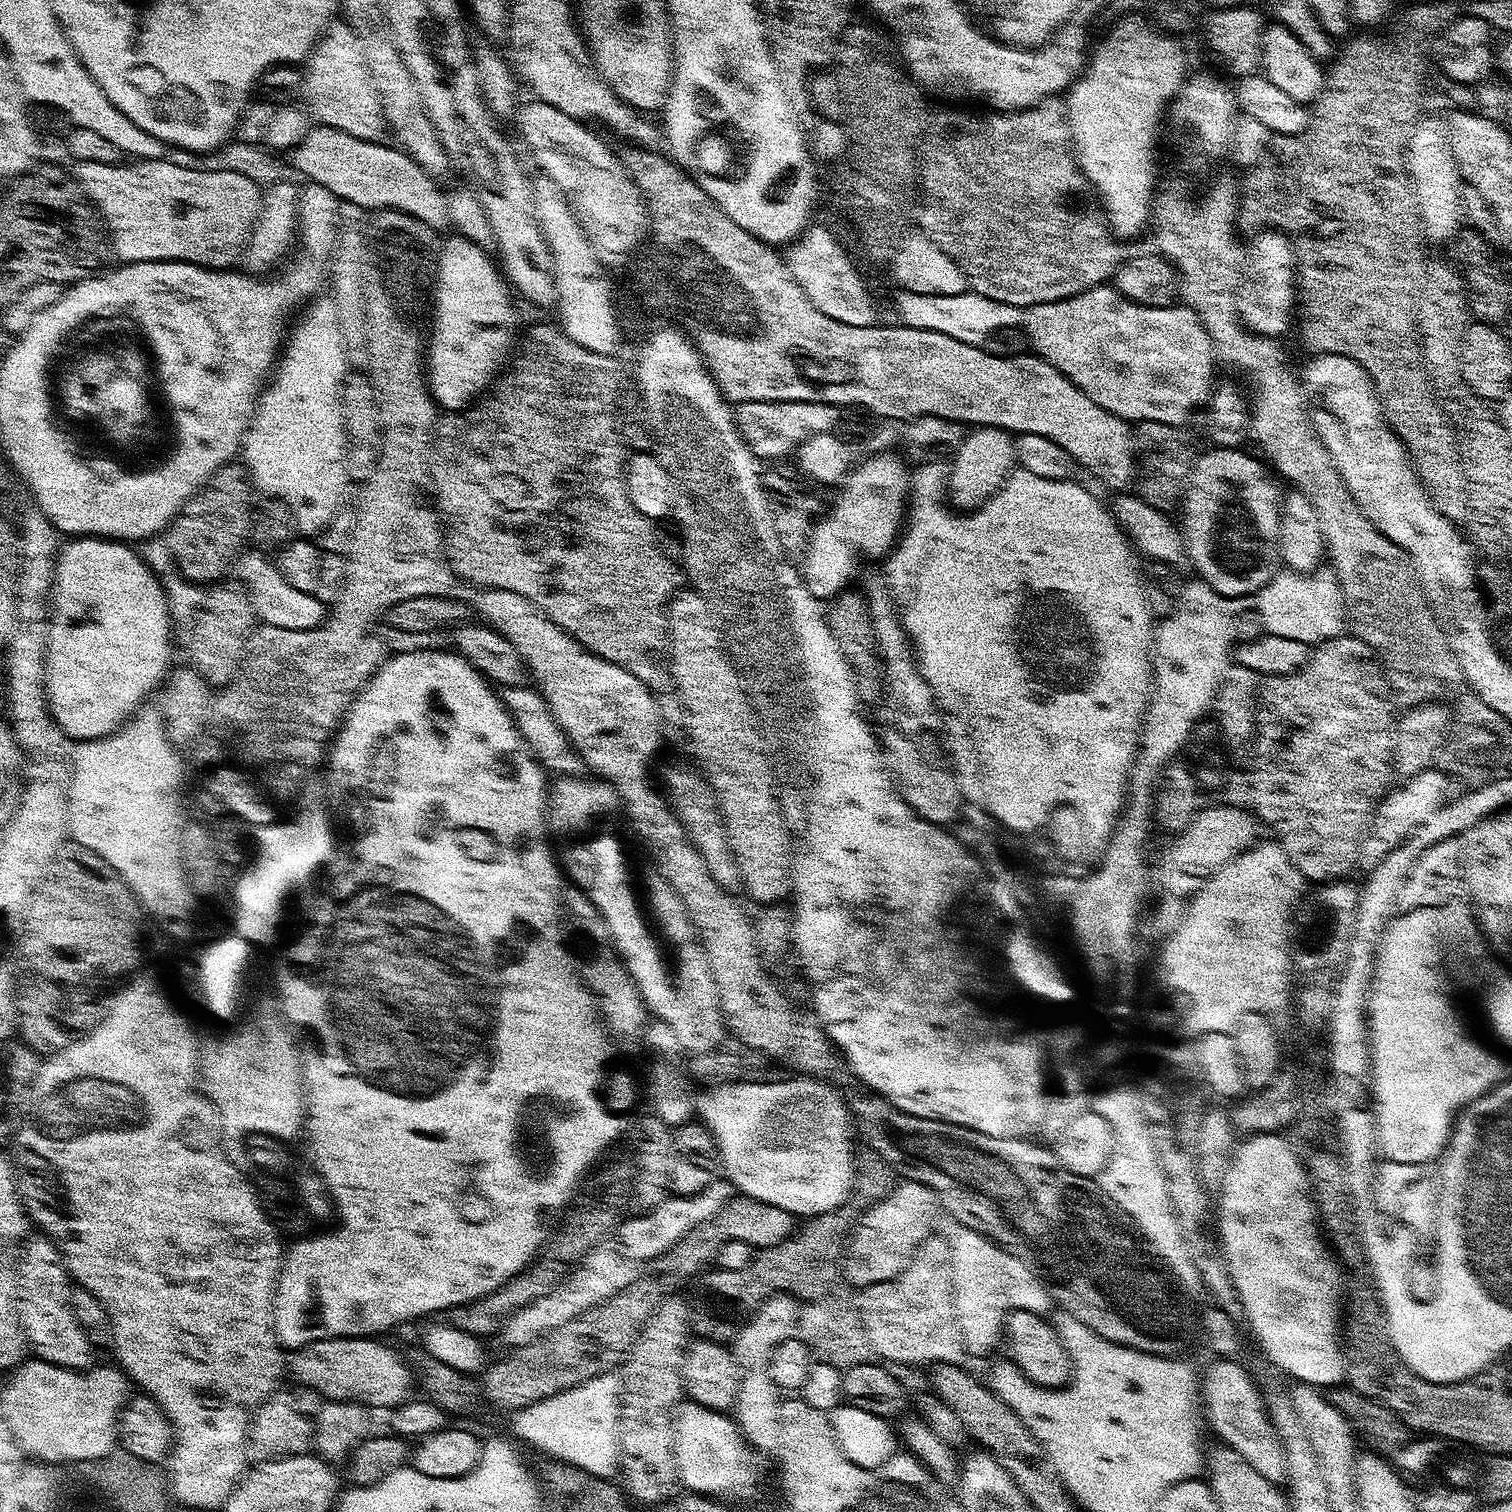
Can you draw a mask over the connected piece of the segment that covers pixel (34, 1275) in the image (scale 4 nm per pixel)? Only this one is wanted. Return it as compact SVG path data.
M47 1238L29 1239L23 1245L16 1277L16 1315L24 1330L25 1341L39 1359L59 1368L84 1370L93 1363L93 1345L79 1328L69 1300L70 1277L55 1244Z

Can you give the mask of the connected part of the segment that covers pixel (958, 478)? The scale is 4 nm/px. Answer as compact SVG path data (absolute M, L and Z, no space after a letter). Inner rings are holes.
M977 427L969 431L951 457L952 473L946 476L946 496L952 499L956 510L975 510L1004 484L1004 479L1014 470L1016 445L1013 437L1003 428Z

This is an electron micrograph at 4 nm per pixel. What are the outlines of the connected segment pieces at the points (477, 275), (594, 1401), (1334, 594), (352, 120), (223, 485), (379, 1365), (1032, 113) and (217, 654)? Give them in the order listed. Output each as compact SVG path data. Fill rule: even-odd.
M452 234L438 248L434 295L430 300L430 335L426 340L426 379L433 401L444 410L467 409L497 379L518 336L518 312L512 309L505 277L484 252L481 245L459 234Z
M615 1371L603 1372L550 1398L540 1399L512 1417L515 1434L555 1461L592 1476L615 1481L622 1459L619 1451L620 1382Z
M1320 566L1315 570L1301 574L1293 570L1280 570L1271 580L1266 581L1255 593L1256 612L1264 623L1263 631L1269 636L1294 638L1298 642L1315 646L1321 640L1329 640L1331 636L1339 636L1345 631L1346 617L1344 614L1344 597L1340 595L1340 583L1336 580L1335 572Z
M335 28L317 43L307 61L303 91L303 95L308 96L307 107L325 128L337 128L363 140L383 141L386 133L384 100L379 97L374 82L365 41L348 28Z
M229 462L222 465L173 516L166 529L168 550L176 563L176 571L185 580L201 586L211 585L223 577L220 575L227 570L228 563L237 559L240 543L245 543L248 535L252 492L254 488L247 467L240 462Z
M331 1336L325 1340L315 1340L301 1348L291 1349L283 1361L282 1368L287 1379L289 1376L293 1380L293 1385L314 1390L324 1397L325 1401L355 1400L358 1404L365 1404L369 1410L391 1410L400 1404L407 1404L413 1395L414 1372L407 1359L403 1360L394 1349L382 1341L383 1339L367 1336Z
M1049 98L1043 104L1037 104L1035 108L1021 108L1018 112L988 110L985 113L985 116L979 116L976 112L959 112L956 108L931 113L924 138L920 141L920 191L918 207L914 213L915 223L920 223L919 231L926 238L930 238L930 242L934 242L934 246L938 246L942 254L949 256L958 266L958 270L962 270L962 274L966 274L971 291L999 304L1009 304L1027 310L1033 308L1035 304L1065 300L1091 288L1107 285L1120 268L1121 241L1112 233L1108 217L1104 215L1104 205L1080 168L1076 145L1072 143L1072 127L1068 121L1065 105L1059 99Z
M217 583L205 591L204 601L192 617L192 629L188 632L191 667L210 686L223 686L232 681L244 658L244 647L248 644L248 634L254 624L252 603L248 600L247 591L239 583L224 583Z

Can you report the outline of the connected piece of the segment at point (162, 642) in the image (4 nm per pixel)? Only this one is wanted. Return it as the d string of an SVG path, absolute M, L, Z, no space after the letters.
M72 538L59 549L56 560L55 581L52 586L52 607L48 625L48 652L44 655L44 691L48 693L48 708L53 718L60 724L60 729L73 741L100 740L110 736L121 727L145 703L144 696L161 687L168 664L168 604L164 601L164 589L157 582L150 569L135 551L132 552L127 543L109 540L107 538Z

